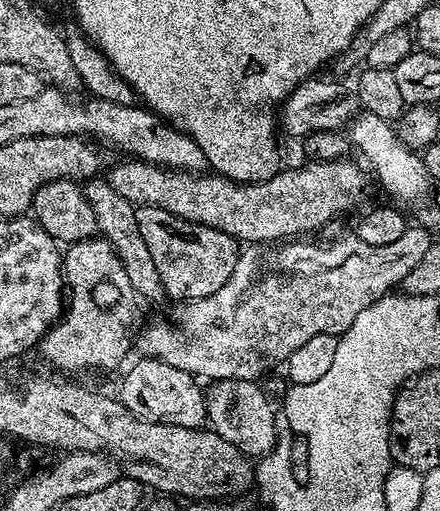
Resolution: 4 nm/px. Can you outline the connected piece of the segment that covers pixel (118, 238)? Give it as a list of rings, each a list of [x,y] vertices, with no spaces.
[[[94,177],[84,184],[83,190],[91,209],[95,211],[100,238],[105,239],[115,249],[121,264],[127,269],[127,277],[131,281],[134,292],[142,300],[150,299],[153,303],[159,302],[160,299],[164,300],[166,293],[163,289],[163,281],[159,281],[159,271],[155,269],[155,261],[152,260],[151,253],[148,252],[147,245],[139,234],[139,221],[135,221],[137,208],[131,201],[127,201],[127,197],[122,197],[120,193],[115,193],[115,189],[111,189],[108,178]]]

